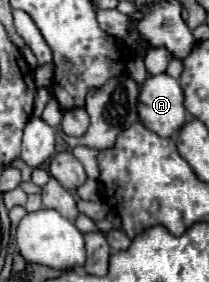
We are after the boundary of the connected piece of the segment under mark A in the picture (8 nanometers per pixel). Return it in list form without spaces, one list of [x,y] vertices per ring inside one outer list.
[[[168,74],[148,76],[138,96],[140,122],[162,138],[170,138],[186,124],[184,92]]]

